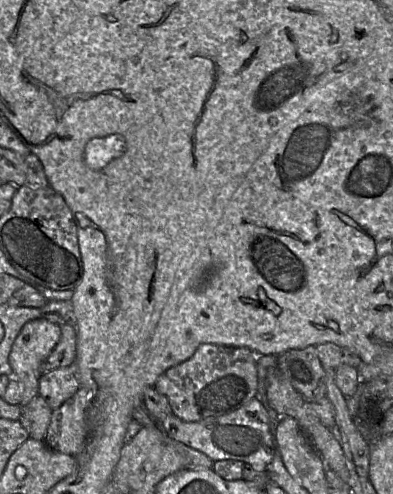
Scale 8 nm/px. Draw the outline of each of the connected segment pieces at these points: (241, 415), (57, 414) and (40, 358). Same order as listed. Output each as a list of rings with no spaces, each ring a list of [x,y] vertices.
[[[258,398],[251,399],[227,414],[197,422],[185,422],[171,414],[162,421],[162,426],[169,438],[202,452],[213,462],[236,460],[251,466],[255,471],[264,472],[277,452],[269,413]]]
[[[80,386],[75,394],[51,413],[45,444],[60,453],[76,456],[87,438],[90,391]]]
[[[39,318],[25,323],[15,338],[9,353],[9,364],[13,370],[14,378],[21,384],[19,406],[26,406],[34,396],[39,395],[41,365],[57,345],[60,336],[61,330],[58,324]]]

